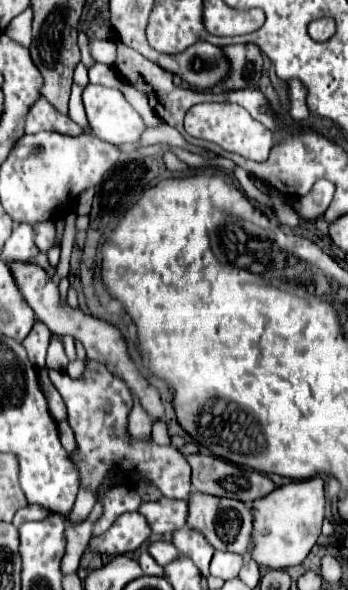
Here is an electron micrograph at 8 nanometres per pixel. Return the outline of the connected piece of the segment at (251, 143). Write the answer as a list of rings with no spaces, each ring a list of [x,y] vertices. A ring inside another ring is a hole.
[[[225,102],[200,103],[192,106],[186,113],[184,128],[194,138],[214,142],[228,152],[236,152],[236,154],[250,158],[250,160],[256,160],[256,162],[268,159],[274,139],[273,133],[253,119],[244,108]]]

